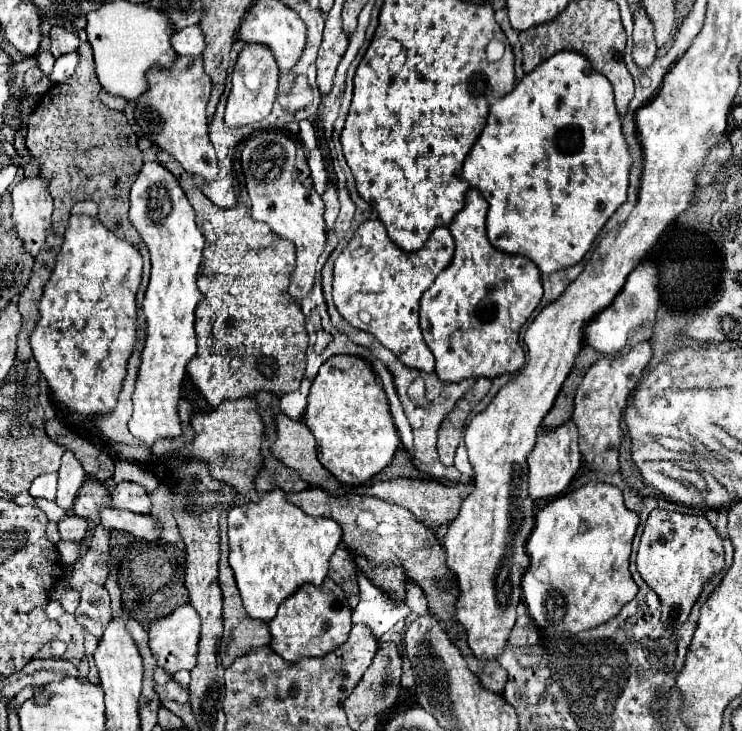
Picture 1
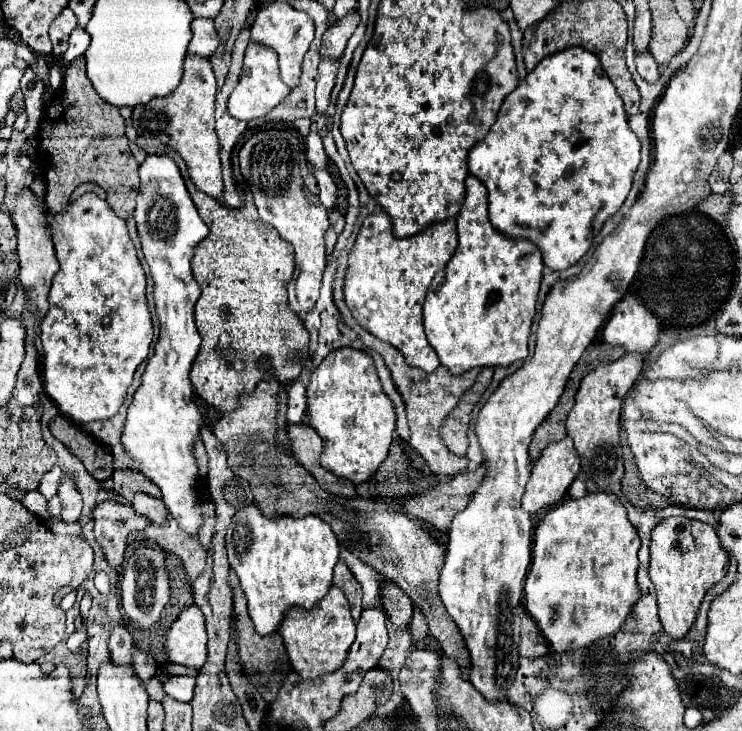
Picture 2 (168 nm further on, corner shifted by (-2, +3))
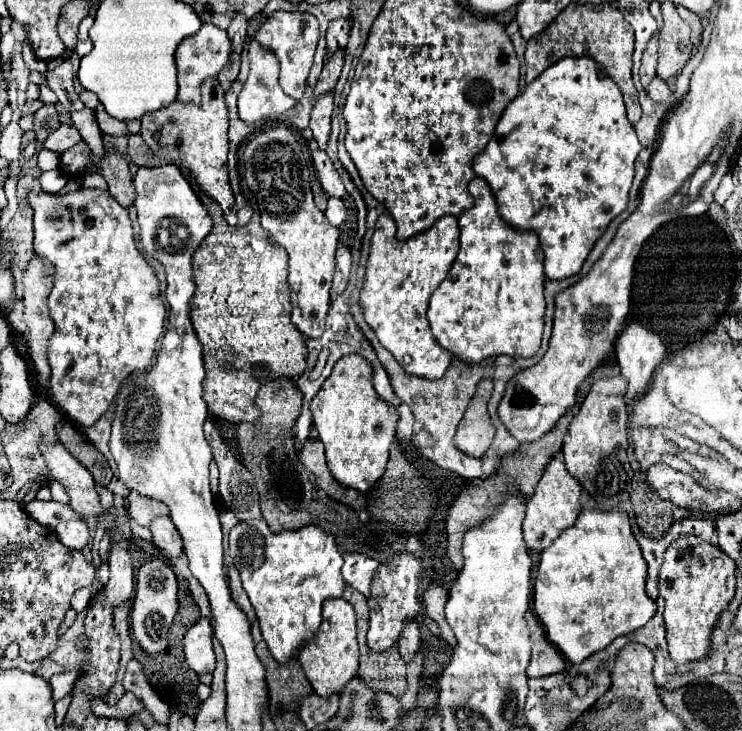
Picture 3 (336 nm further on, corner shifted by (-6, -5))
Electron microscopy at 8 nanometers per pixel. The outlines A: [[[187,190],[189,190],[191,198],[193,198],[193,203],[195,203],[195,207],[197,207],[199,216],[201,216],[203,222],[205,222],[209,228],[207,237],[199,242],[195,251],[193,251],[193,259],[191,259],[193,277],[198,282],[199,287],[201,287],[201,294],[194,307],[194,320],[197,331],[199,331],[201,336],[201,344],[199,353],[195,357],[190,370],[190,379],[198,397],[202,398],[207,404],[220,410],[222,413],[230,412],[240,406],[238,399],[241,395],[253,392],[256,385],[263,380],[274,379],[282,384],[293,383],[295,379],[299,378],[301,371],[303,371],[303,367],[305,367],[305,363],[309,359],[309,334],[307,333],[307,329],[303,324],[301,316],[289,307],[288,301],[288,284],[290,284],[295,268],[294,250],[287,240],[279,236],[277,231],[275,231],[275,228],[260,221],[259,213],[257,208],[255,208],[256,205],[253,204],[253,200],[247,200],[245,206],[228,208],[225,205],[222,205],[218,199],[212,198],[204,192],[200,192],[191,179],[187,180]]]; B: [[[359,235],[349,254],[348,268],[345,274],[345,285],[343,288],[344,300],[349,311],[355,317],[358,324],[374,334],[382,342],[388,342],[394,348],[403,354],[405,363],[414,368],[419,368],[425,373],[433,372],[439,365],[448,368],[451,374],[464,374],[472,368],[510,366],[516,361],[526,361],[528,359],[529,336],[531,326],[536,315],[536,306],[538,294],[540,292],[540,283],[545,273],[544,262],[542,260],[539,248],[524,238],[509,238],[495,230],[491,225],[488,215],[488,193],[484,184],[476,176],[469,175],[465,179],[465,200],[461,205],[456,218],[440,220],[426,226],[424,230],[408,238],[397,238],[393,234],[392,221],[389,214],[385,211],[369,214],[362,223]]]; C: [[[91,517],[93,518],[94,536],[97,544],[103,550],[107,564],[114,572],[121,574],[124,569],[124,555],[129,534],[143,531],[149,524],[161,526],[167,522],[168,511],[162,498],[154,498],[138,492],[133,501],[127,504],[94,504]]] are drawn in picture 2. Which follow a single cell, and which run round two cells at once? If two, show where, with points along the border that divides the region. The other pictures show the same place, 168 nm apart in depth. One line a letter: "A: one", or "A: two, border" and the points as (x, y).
A: one
B: two, border (456, 218), (456, 248), (446, 264), (431, 280), (421, 306), (423, 331), (440, 364)
C: two, border (130, 503), (129, 505), (133, 510), (150, 523)

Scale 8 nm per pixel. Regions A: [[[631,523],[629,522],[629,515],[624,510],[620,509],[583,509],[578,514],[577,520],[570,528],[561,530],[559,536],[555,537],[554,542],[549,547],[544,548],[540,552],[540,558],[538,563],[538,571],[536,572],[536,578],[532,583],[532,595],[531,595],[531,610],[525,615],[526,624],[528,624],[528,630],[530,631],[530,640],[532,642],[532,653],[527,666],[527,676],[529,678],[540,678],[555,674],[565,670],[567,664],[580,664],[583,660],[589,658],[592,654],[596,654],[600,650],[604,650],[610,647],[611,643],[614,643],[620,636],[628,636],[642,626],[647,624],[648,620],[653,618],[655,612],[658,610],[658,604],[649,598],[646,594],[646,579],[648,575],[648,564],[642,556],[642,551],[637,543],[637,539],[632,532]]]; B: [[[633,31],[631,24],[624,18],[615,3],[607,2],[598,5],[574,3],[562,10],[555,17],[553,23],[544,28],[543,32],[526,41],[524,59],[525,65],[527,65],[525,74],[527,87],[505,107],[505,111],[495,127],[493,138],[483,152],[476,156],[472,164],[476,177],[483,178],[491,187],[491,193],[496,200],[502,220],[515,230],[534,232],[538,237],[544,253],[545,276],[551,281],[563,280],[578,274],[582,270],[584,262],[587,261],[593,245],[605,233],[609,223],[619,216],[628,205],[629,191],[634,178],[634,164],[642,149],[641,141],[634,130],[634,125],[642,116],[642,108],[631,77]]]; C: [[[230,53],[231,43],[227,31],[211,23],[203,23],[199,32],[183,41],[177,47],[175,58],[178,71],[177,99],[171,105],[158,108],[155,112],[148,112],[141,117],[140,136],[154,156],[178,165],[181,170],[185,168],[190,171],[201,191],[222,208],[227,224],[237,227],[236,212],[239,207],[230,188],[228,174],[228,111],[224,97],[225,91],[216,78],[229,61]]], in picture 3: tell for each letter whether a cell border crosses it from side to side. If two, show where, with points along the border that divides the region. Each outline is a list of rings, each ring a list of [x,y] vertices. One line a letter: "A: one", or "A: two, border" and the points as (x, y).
A: two, border (532, 610), (546, 637), (567, 663)
B: two, border (528, 83), (562, 57), (588, 55), (617, 86), (623, 98), (627, 118), (633, 125)
C: two, border (215, 77), (208, 76), (199, 85), (198, 102), (177, 99)

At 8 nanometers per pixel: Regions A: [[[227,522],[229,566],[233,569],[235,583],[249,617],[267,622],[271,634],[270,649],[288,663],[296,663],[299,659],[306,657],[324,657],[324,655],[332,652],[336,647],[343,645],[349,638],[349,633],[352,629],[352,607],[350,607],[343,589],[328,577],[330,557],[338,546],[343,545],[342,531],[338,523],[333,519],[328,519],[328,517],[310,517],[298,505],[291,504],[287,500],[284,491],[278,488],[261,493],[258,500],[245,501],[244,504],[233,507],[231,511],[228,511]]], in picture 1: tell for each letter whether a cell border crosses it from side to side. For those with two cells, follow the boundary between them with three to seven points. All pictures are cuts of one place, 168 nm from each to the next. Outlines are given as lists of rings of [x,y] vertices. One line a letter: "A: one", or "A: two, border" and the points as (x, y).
A: two, border (327, 577), (318, 586), (310, 582), (301, 584), (278, 606), (268, 622)

